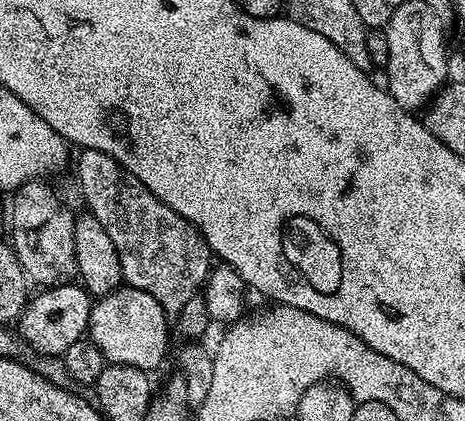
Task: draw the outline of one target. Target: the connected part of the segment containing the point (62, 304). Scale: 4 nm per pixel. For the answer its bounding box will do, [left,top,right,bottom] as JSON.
[16,283,92,358]

